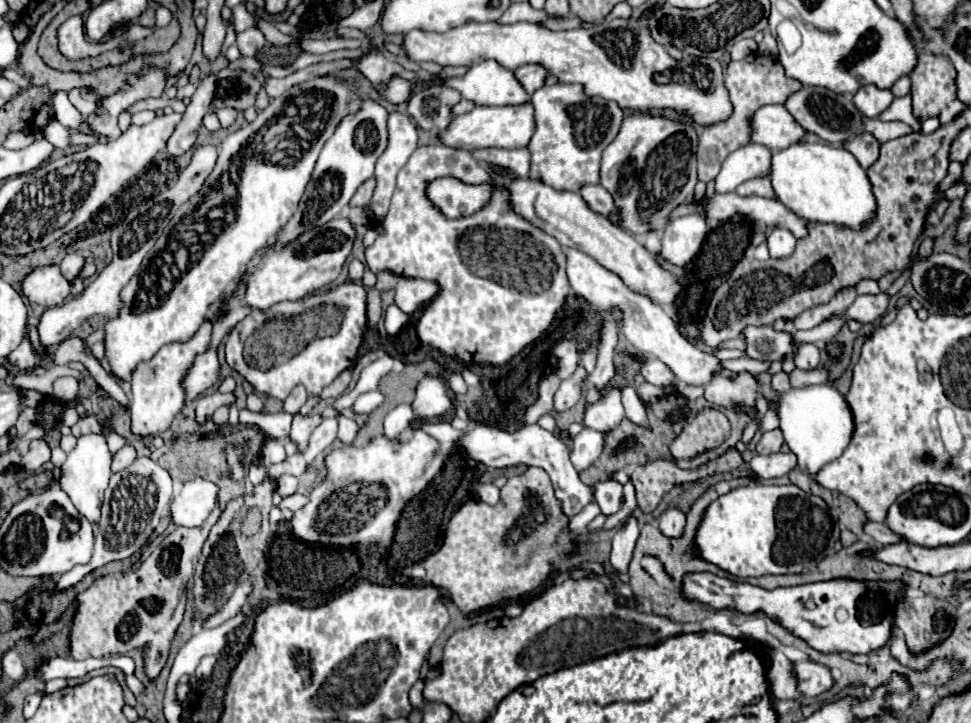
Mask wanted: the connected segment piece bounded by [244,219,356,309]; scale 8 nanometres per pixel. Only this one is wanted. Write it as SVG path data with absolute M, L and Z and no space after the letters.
M332 219L322 227L304 231L296 241L290 241L282 249L268 253L262 265L246 281L244 303L252 309L270 309L276 303L300 301L306 295L316 293L340 275L342 265L352 251L354 235L354 227L348 219Z

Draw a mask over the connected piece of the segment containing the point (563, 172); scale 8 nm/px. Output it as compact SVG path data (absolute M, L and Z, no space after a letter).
M544 85L532 93L530 101L534 105L534 117L536 117L536 147L528 147L532 153L530 177L544 181L556 191L580 191L580 187L586 183L600 183L600 157L602 157L602 151L612 143L612 139L620 131L620 123L624 117L622 109L616 103L610 103L606 99L584 95L580 85L552 85L552 87Z

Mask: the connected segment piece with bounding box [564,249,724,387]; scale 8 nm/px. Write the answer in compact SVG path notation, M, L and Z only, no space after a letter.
M564 249L566 253L566 273L572 289L590 301L598 311L608 311L610 307L620 307L624 311L622 319L622 333L624 337L644 355L652 355L660 361L664 361L672 373L688 385L700 385L706 387L716 373L720 373L724 367L720 365L720 359L712 353L702 351L702 347L692 345L688 339L684 339L672 319L672 315L658 303L650 301L648 297L630 291L620 277L616 277L612 271L604 269L598 261L588 257L586 253L578 249Z

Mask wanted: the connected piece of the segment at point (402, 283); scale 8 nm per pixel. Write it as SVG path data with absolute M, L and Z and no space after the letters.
M398 277L396 305L404 313L414 313L416 309L420 309L426 303L430 303L430 299L436 295L436 291L438 291L438 285L434 281Z

